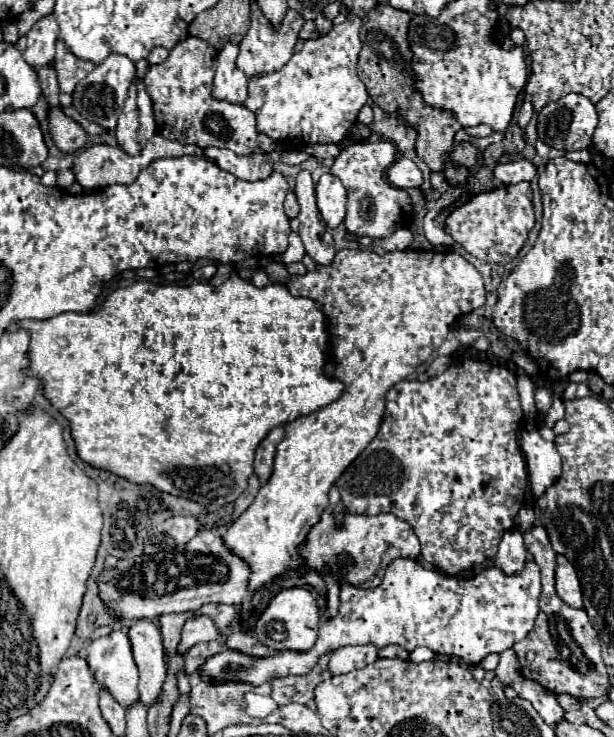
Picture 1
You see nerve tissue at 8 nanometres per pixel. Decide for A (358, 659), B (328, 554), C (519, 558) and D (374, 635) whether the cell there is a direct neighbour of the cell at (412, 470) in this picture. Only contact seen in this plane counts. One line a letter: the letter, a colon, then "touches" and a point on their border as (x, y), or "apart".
A: apart
B: touches (397, 517)
C: touches (500, 542)
D: touches (444, 573)

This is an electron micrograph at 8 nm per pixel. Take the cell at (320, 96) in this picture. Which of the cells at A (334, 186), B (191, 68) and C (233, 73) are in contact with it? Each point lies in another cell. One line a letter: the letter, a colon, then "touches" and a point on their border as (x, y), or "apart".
A: apart
B: touches (253, 115)
C: touches (247, 90)

